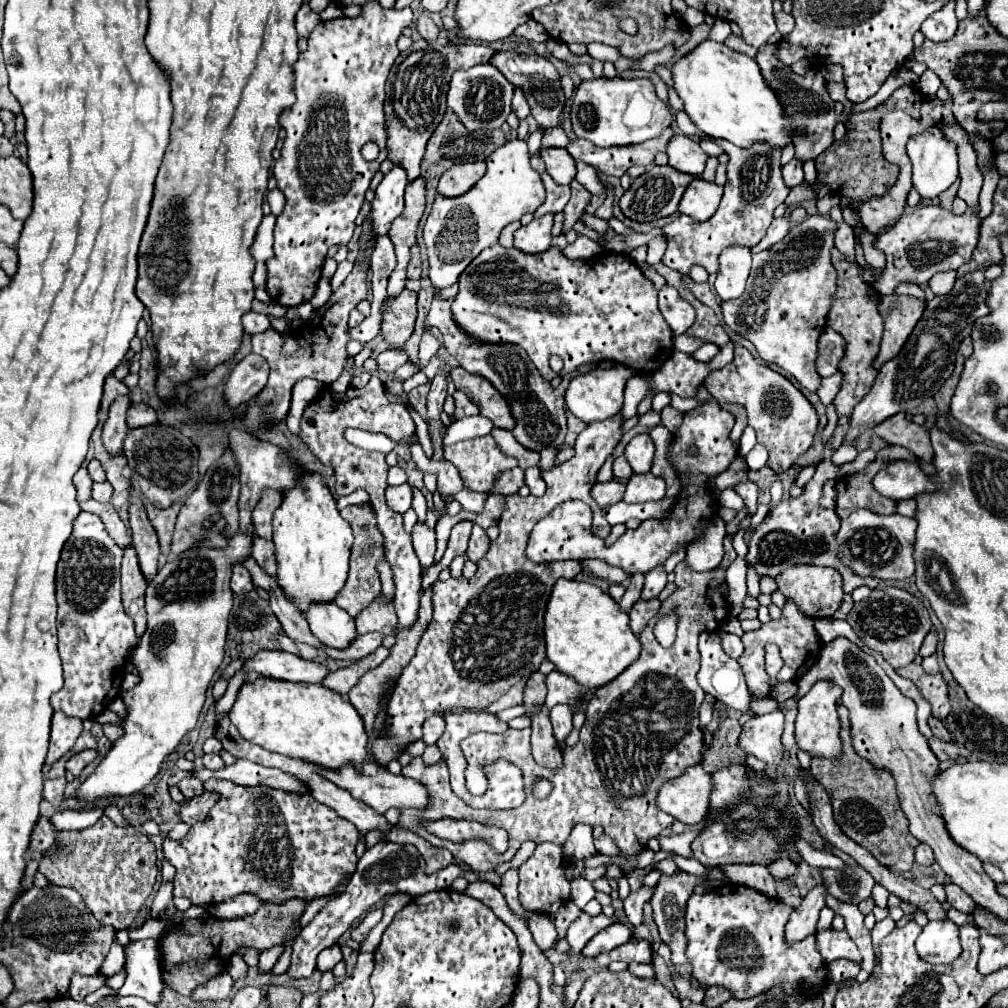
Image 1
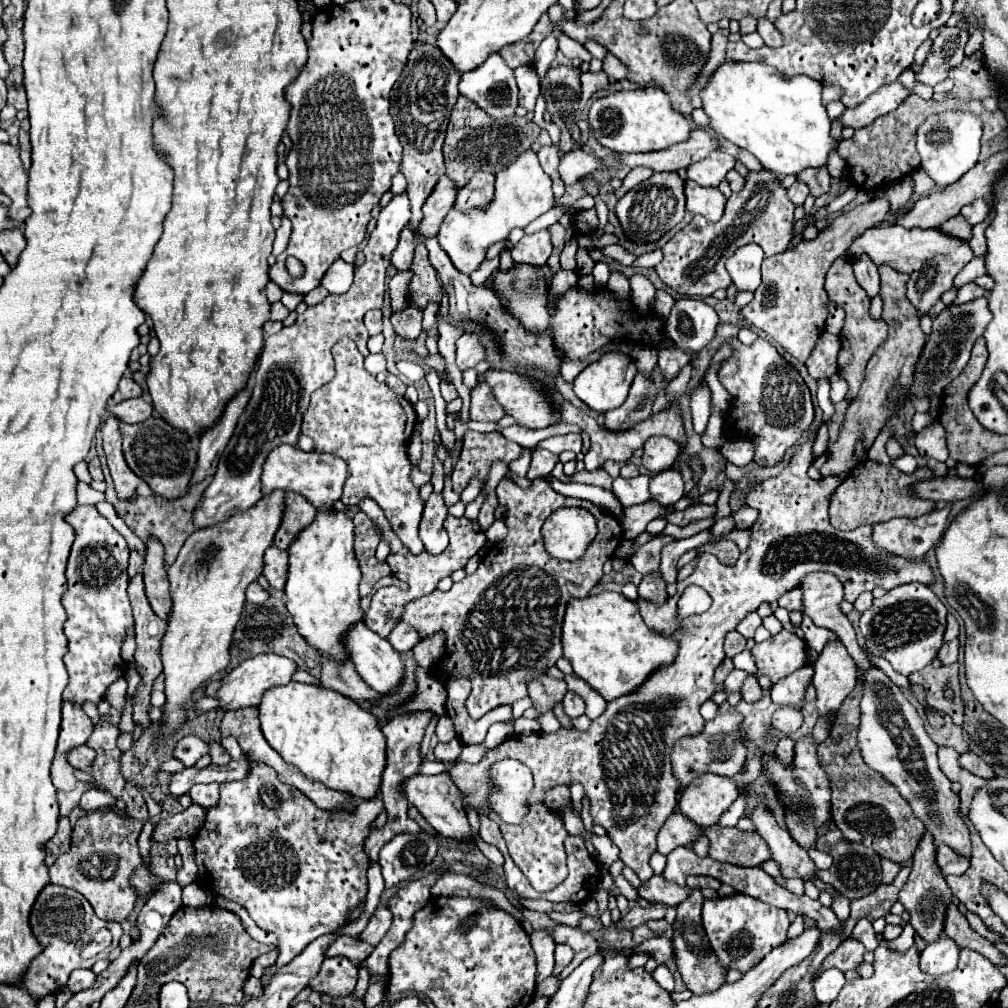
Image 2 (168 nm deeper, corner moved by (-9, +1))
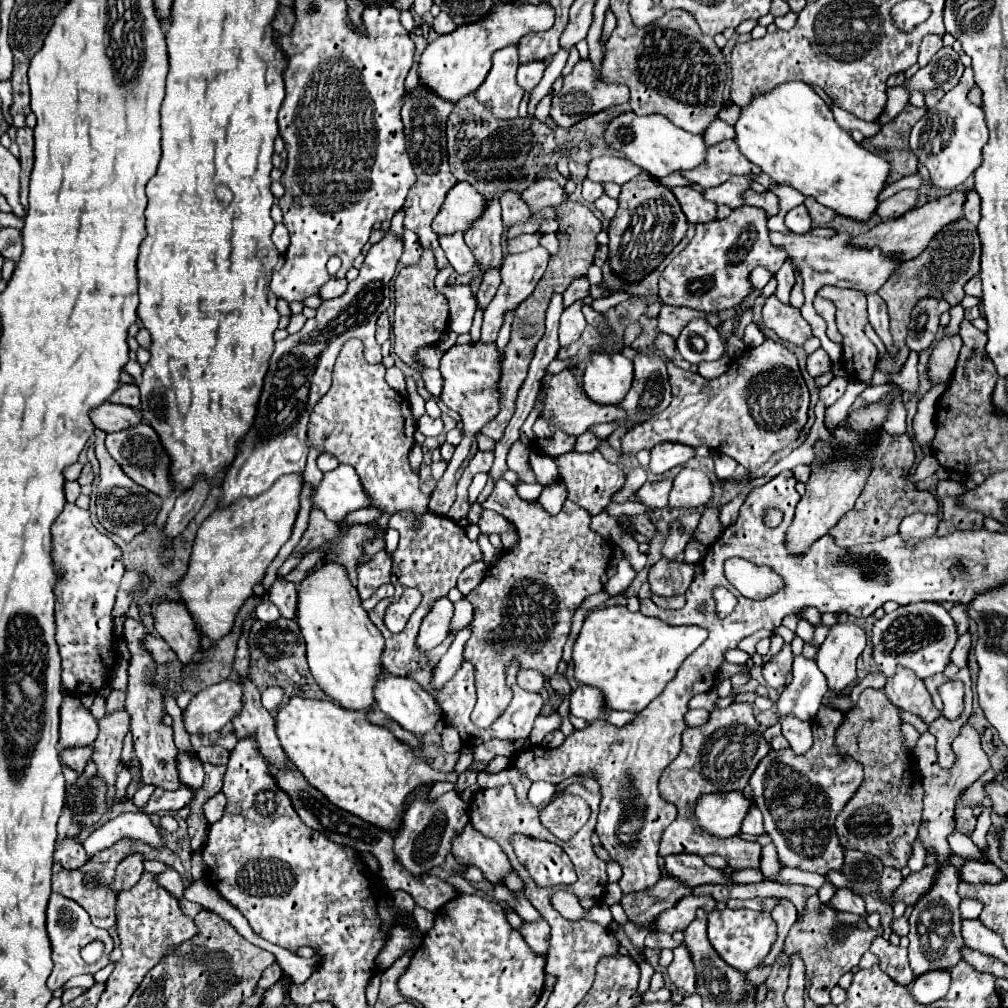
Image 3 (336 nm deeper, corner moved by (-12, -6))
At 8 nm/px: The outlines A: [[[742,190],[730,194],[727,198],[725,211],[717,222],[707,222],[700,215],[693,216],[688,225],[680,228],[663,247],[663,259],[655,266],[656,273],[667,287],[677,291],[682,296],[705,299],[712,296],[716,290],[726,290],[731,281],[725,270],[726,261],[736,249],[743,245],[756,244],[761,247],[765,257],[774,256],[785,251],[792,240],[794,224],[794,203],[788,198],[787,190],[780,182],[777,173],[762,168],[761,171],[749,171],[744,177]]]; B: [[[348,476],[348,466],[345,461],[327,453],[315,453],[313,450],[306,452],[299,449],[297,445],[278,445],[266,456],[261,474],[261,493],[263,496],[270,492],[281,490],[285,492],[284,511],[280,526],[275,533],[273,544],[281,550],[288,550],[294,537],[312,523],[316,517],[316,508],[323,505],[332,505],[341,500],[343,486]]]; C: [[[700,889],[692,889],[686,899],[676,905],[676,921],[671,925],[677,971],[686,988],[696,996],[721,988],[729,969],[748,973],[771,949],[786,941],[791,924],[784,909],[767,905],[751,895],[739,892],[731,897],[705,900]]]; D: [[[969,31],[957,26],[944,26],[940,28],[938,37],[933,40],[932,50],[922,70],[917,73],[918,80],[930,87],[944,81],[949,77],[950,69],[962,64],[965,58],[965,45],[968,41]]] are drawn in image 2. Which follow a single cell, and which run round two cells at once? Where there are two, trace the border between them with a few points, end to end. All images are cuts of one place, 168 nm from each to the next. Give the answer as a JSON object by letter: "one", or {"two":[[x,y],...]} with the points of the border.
{"A":"one","B":{"two":[[285,492],[295,491],[316,507]]},"C":{"two":[[704,899],[700,910],[703,931],[717,961],[726,970]]},"D":"one"}

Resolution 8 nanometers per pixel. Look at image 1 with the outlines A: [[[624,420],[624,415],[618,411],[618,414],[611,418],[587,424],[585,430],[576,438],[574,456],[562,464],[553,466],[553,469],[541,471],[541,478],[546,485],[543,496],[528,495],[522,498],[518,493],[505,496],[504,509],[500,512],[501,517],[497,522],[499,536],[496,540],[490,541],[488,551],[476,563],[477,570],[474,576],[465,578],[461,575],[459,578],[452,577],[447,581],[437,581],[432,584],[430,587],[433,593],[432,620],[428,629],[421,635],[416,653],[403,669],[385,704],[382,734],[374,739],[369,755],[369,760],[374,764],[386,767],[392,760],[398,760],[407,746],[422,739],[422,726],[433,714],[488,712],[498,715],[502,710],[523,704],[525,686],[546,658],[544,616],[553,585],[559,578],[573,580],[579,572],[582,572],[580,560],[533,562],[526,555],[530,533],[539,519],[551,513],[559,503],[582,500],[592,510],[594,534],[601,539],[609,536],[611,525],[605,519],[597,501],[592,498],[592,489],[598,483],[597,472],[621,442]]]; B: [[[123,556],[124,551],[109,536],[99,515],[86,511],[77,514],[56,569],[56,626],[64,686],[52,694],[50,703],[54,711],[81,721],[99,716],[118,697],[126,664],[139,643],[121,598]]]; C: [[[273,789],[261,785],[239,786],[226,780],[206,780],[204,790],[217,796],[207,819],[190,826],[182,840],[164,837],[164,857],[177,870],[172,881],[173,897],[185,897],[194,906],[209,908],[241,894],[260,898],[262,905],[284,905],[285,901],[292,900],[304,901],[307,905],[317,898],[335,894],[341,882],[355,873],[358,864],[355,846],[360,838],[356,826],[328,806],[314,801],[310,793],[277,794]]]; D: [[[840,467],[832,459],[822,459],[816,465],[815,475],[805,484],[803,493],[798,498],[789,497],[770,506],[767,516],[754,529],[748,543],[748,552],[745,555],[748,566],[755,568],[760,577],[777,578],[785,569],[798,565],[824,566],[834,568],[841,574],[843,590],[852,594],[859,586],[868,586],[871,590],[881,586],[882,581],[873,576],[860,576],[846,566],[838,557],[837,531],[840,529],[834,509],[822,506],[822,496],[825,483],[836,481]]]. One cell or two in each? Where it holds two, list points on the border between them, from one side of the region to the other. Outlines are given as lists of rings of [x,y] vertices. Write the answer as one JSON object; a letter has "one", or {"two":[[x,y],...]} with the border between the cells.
{"A":"one","B":"one","C":"one","D":"one"}

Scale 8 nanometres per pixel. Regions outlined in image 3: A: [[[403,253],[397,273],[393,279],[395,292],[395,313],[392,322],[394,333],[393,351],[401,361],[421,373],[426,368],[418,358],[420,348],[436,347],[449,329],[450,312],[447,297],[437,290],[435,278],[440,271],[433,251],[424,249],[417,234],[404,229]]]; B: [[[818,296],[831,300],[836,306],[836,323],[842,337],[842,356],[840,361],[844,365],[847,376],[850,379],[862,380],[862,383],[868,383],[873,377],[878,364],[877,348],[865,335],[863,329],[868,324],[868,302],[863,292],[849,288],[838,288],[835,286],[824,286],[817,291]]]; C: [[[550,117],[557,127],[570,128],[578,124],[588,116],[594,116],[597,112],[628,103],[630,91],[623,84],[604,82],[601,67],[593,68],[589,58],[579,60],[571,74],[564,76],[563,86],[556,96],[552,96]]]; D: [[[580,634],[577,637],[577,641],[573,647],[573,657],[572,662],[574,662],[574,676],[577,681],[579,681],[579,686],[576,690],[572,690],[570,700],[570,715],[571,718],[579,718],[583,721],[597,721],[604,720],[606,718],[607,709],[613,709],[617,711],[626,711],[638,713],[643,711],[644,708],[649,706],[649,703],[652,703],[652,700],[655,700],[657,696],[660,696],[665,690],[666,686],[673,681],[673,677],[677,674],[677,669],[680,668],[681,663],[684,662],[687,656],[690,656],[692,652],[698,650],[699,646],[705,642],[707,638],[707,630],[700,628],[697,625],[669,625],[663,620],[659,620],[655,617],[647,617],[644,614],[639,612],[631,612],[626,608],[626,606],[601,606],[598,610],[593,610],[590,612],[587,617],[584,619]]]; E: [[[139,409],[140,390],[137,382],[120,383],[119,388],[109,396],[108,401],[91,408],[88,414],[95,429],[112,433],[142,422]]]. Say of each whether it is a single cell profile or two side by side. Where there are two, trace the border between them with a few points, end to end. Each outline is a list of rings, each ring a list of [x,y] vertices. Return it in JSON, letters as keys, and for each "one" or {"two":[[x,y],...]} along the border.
{"A":{"two":[[423,248],[420,257],[415,263],[401,266]]},"B":"one","C":"one","D":{"two":[[580,683],[596,687],[604,698],[607,708]]},"E":{"two":[[108,401],[122,403],[138,410]]}}

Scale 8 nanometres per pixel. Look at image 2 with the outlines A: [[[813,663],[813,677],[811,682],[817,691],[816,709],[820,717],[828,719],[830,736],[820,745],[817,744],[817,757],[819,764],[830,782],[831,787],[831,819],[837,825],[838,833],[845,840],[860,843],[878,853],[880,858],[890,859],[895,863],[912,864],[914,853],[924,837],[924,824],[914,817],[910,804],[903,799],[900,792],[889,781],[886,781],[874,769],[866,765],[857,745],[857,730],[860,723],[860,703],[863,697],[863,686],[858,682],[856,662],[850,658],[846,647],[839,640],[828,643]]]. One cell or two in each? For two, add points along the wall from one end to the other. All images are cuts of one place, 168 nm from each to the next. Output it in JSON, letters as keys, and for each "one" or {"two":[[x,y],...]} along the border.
{"A":{"two":[[858,682],[841,703],[835,714],[831,730]]}}

